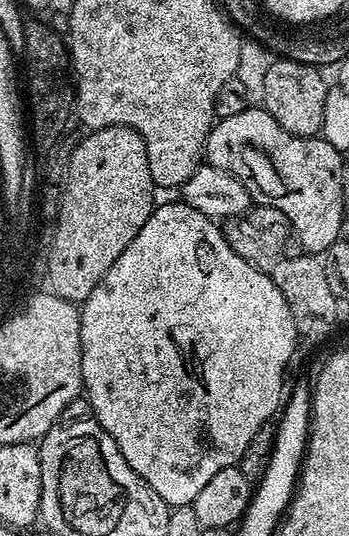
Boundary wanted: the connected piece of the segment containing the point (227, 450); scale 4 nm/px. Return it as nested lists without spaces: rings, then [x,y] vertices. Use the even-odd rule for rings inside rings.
[[[184,200],[160,201],[156,205],[149,220],[141,224],[141,232],[137,232],[137,236],[129,240],[129,248],[125,248],[125,252],[121,252],[121,256],[113,260],[113,268],[109,268],[109,272],[101,276],[101,284],[97,284],[97,288],[93,288],[93,292],[89,292],[87,299],[81,303],[79,319],[81,368],[86,401],[91,403],[91,410],[101,428],[105,428],[105,432],[113,436],[117,448],[121,448],[121,456],[125,456],[129,468],[133,468],[133,472],[137,472],[137,476],[141,476],[141,480],[145,480],[145,484],[149,484],[149,488],[153,488],[153,492],[157,492],[157,496],[161,496],[168,507],[189,506],[197,492],[205,488],[207,481],[216,472],[236,465],[253,436],[276,417],[284,401],[283,373],[295,354],[297,341],[289,304],[268,274],[263,273],[258,266],[241,260],[241,256],[237,256],[237,252],[229,248],[218,221],[207,218]]]

